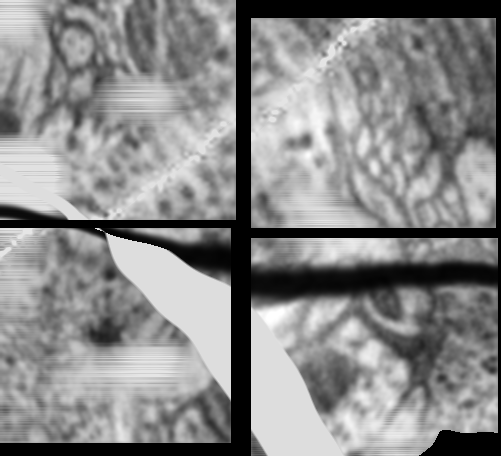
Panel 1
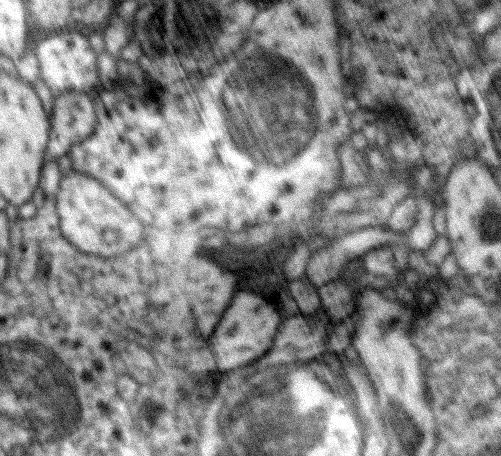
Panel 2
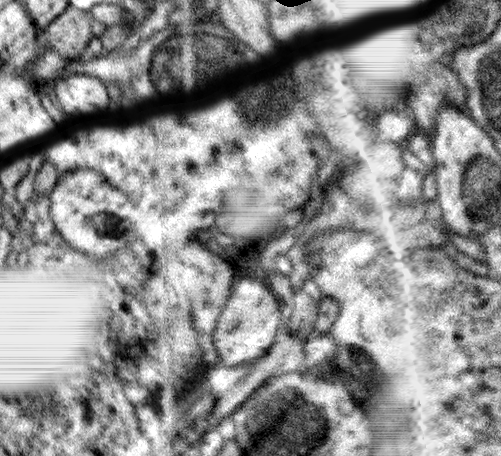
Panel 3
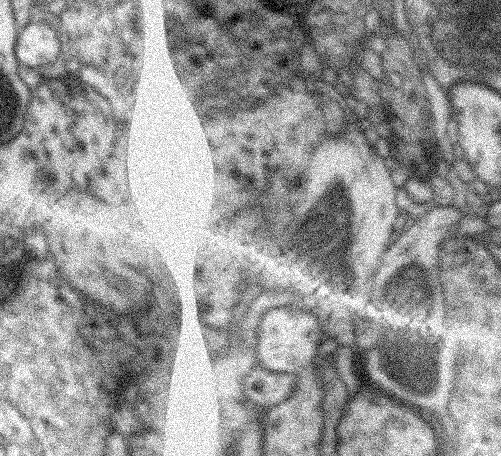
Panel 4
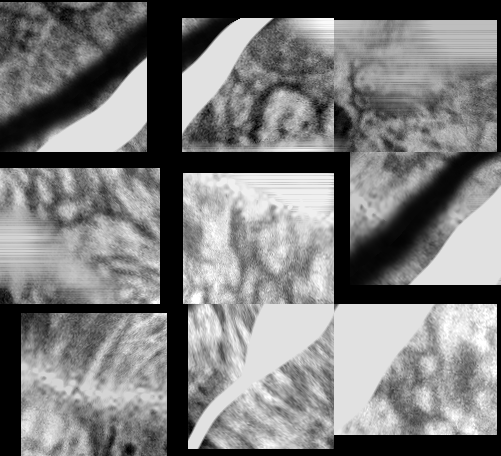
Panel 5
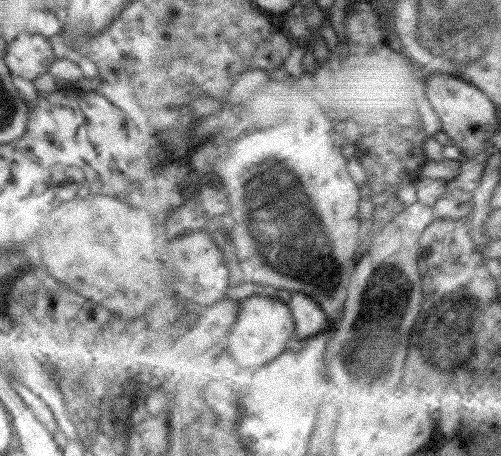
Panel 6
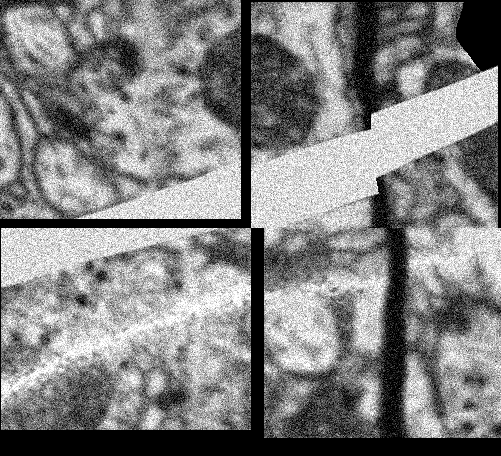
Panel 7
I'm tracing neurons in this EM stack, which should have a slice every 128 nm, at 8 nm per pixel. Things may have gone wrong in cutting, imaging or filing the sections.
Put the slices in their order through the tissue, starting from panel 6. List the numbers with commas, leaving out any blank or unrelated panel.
6, 4, 5, 1, 3, 2, 7

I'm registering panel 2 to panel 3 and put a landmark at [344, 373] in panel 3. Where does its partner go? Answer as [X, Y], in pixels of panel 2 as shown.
[345, 370]

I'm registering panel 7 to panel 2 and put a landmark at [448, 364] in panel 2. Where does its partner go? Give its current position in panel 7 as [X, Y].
[461, 367]

